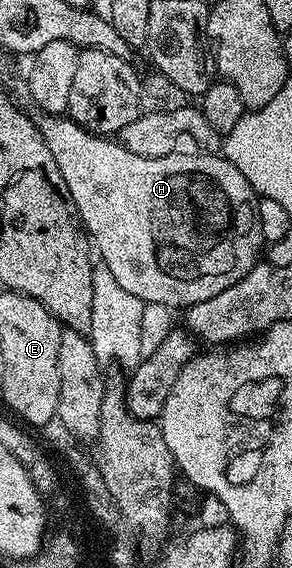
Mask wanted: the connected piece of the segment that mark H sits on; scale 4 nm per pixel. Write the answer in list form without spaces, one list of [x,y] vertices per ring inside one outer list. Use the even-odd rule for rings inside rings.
[[[42,114],[36,120],[37,128],[43,133],[43,141],[51,149],[51,157],[55,157],[55,165],[59,165],[59,173],[63,173],[63,181],[67,181],[69,196],[73,198],[73,204],[77,210],[78,216],[91,240],[92,246],[101,256],[100,262],[111,269],[111,274],[127,293],[135,293],[145,303],[158,303],[165,305],[170,309],[188,309],[194,307],[199,301],[207,301],[223,289],[235,285],[252,267],[257,266],[263,255],[263,240],[261,230],[259,229],[259,217],[257,216],[258,194],[254,191],[252,185],[248,183],[247,177],[243,175],[226,157],[214,153],[211,155],[168,155],[167,157],[139,157],[139,153],[131,153],[116,138],[106,137],[96,134],[92,131],[86,131],[80,127],[73,119],[68,117],[58,117],[56,115]]]

